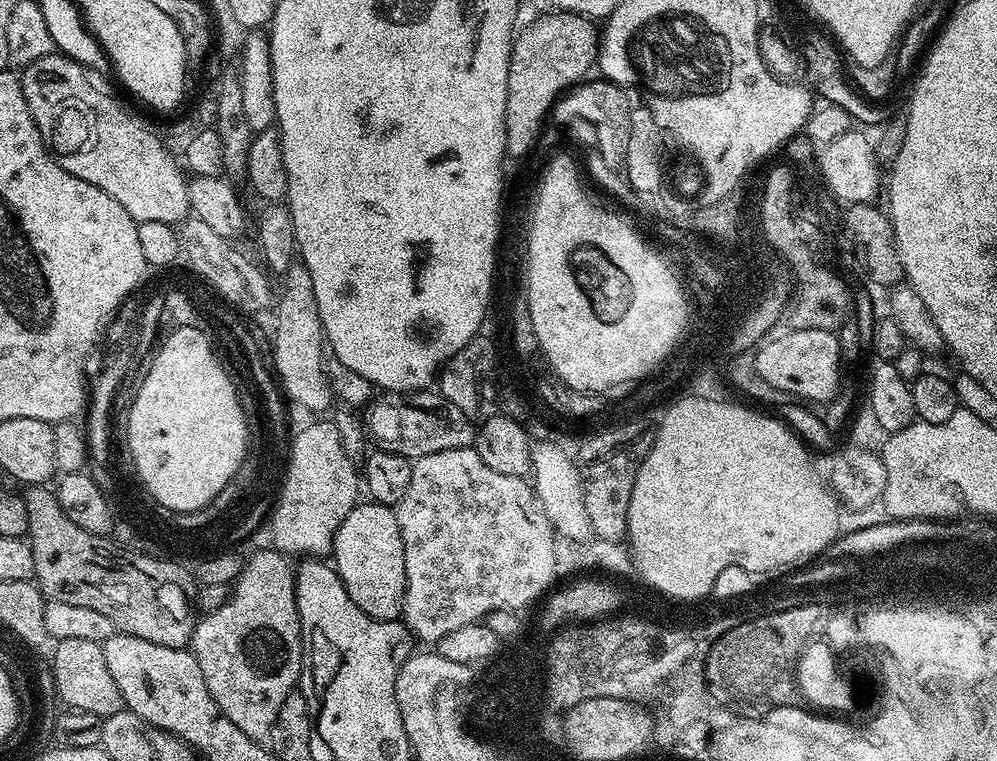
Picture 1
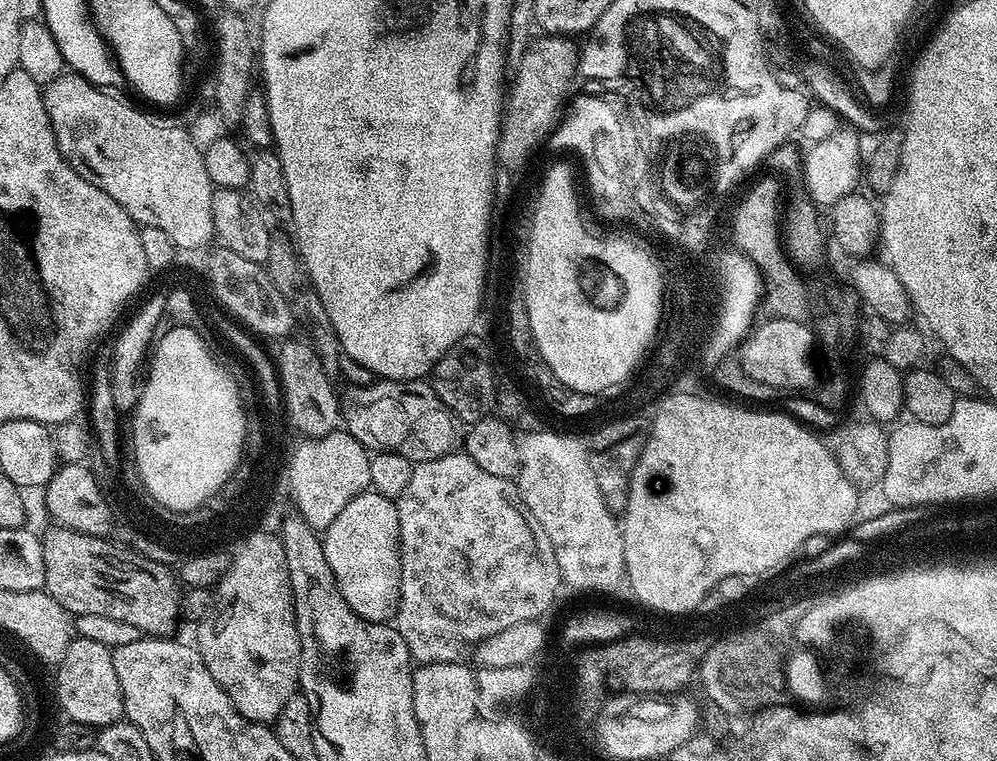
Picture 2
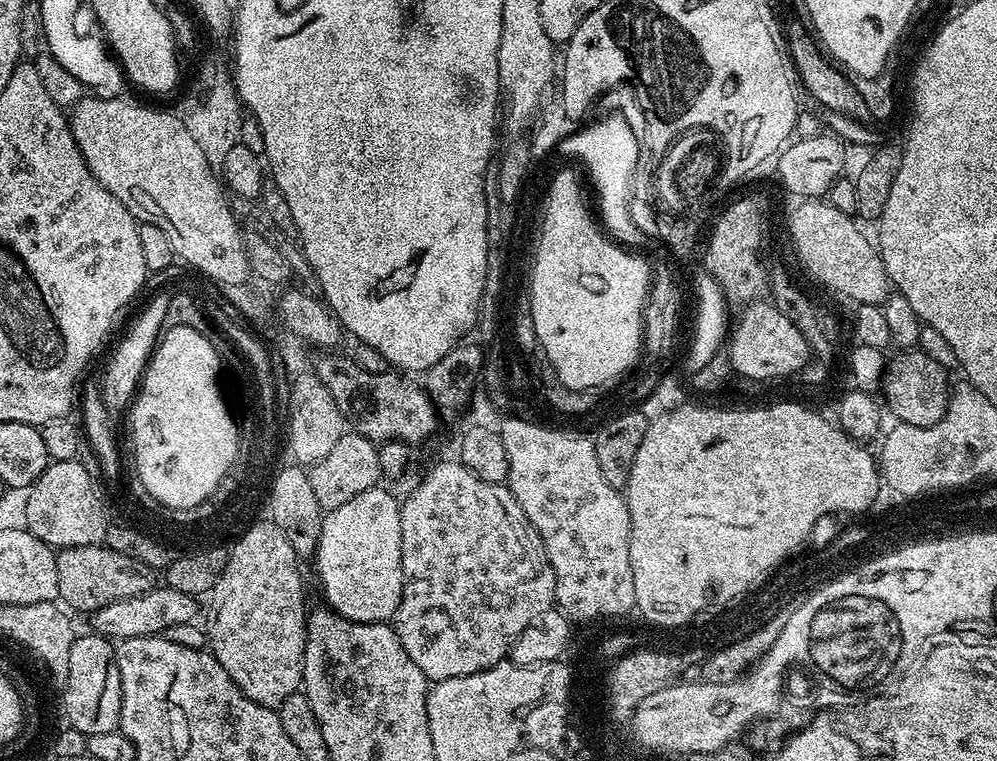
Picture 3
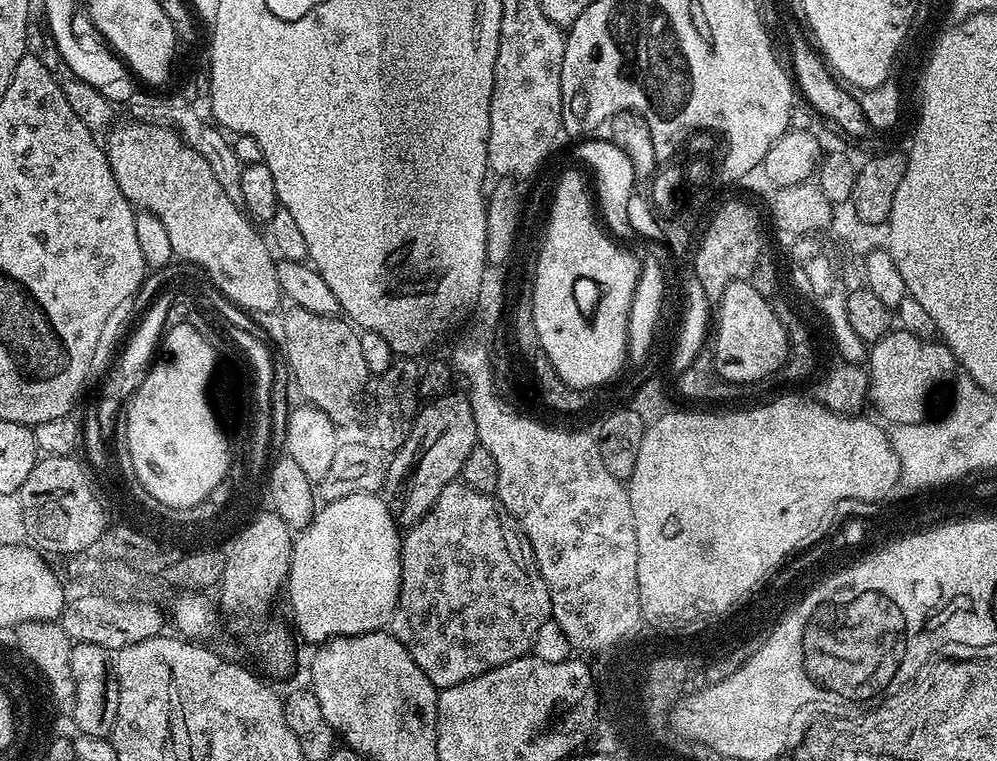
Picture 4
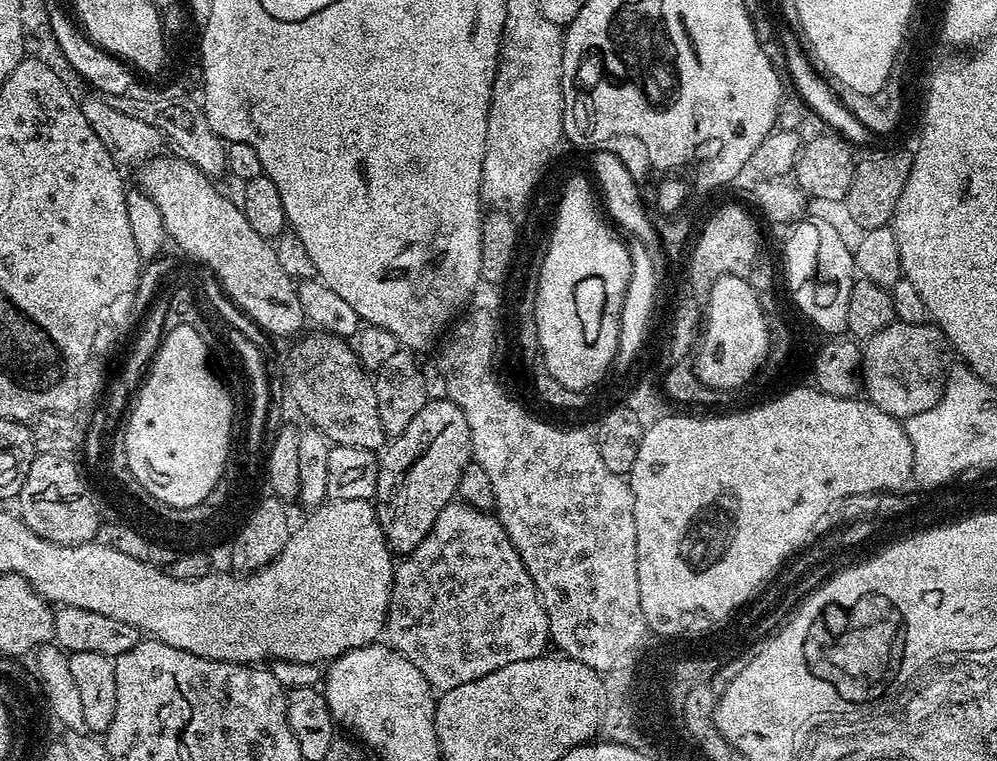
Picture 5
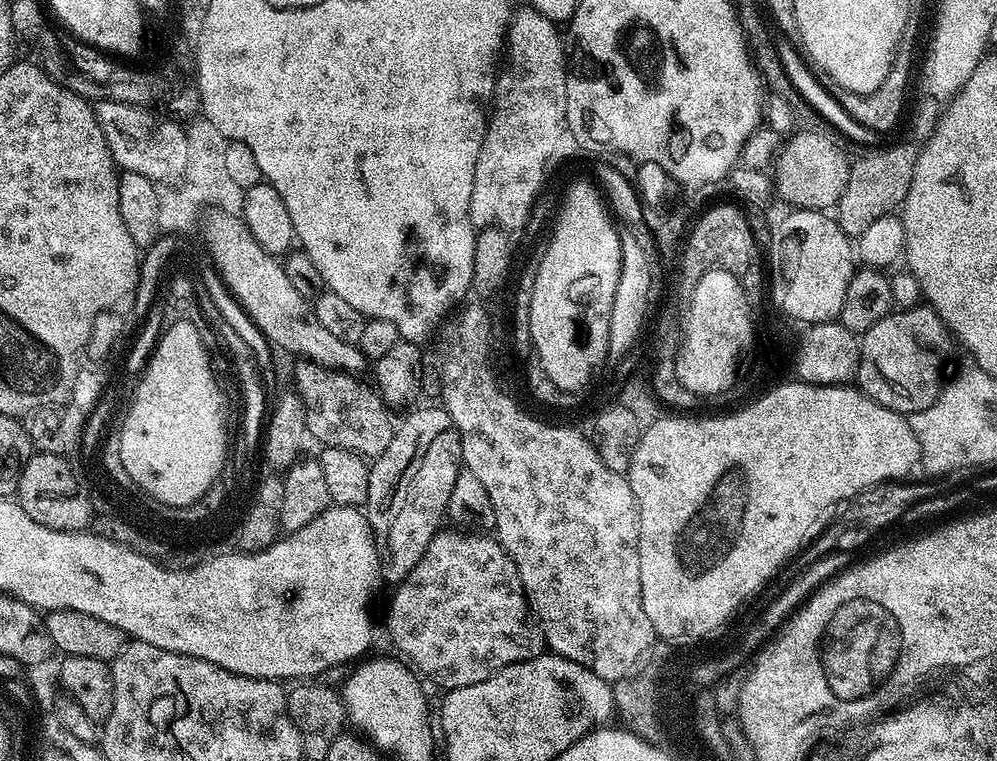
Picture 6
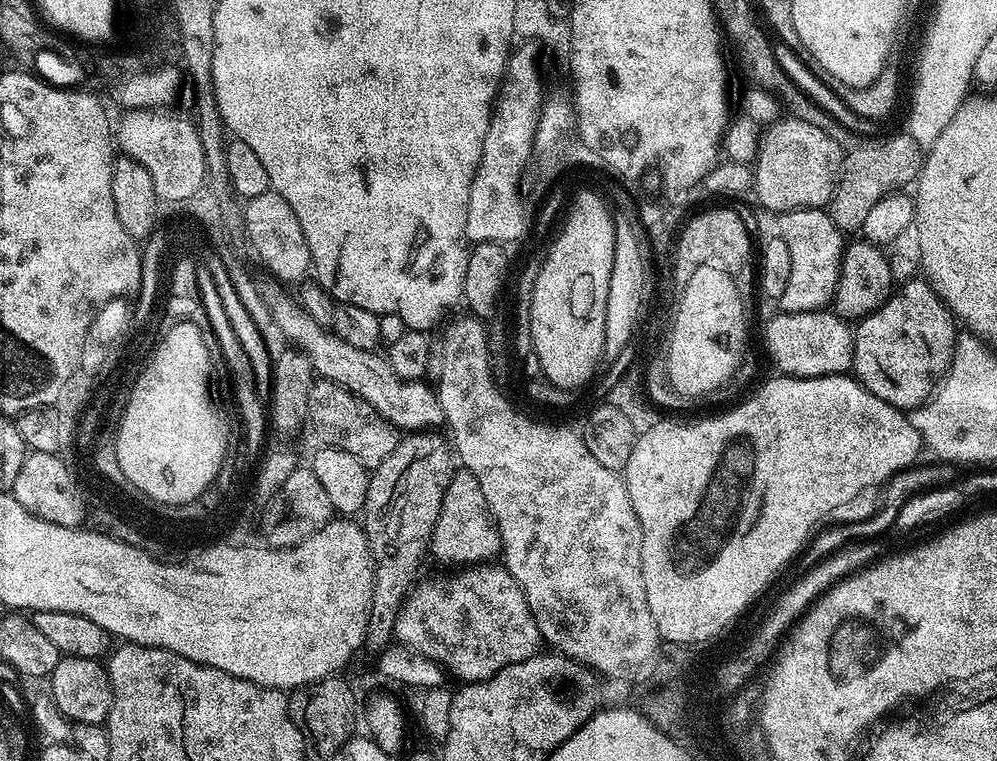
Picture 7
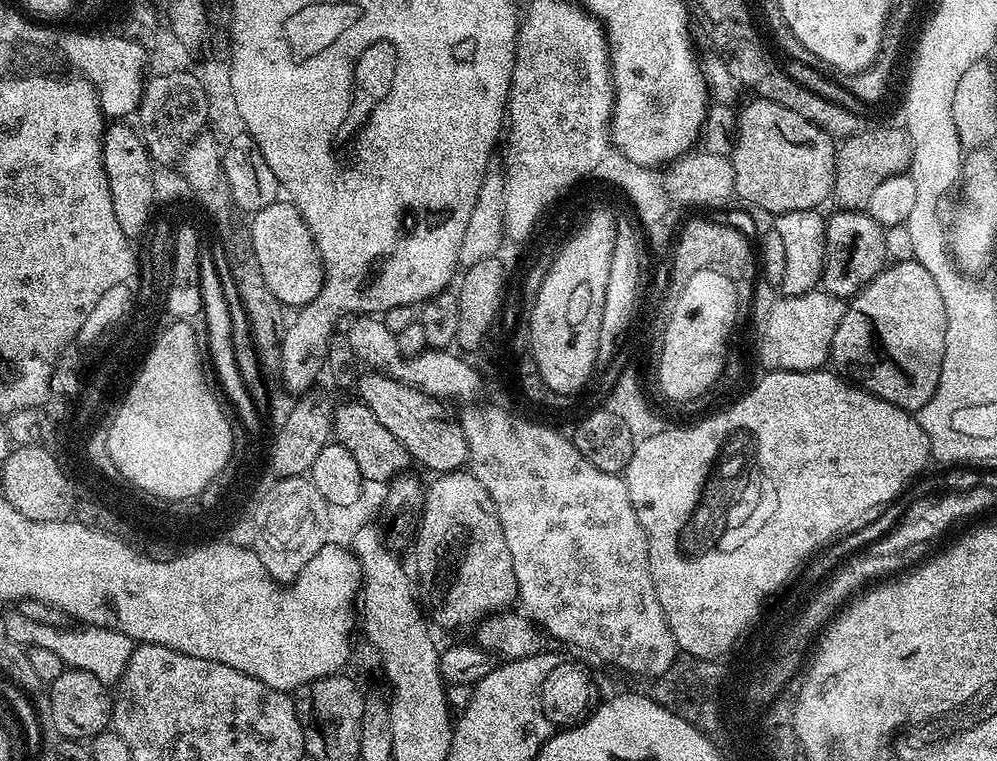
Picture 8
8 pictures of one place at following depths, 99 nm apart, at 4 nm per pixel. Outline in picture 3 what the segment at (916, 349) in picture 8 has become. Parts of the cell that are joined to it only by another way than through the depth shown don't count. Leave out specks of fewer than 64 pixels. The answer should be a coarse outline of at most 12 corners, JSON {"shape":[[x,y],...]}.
{"shape":[[919,350],[887,361],[883,403],[910,426],[948,413],[949,373]]}

